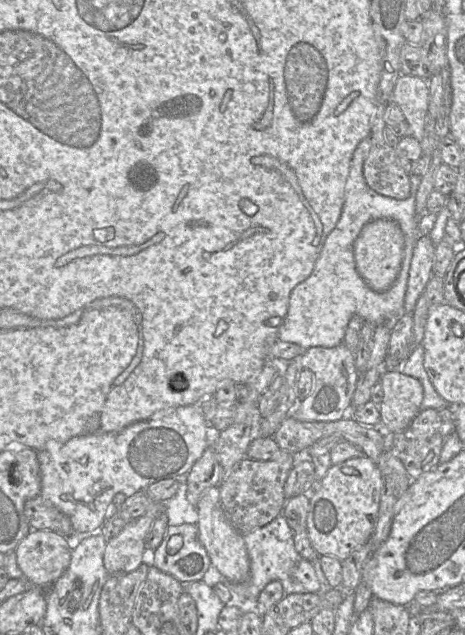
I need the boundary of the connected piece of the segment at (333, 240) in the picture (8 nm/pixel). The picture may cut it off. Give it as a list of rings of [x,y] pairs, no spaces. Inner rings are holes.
[[[365,137],[354,151],[350,172],[345,186],[345,200],[340,219],[327,236],[310,276],[296,285],[289,297],[287,314],[279,327],[278,338],[283,342],[299,345],[303,350],[310,347],[332,348],[343,343],[350,319],[358,315],[365,322],[391,325],[405,314],[404,301],[414,248],[422,236],[416,214],[416,194],[422,176],[409,174],[411,193],[407,199],[397,200],[380,195],[366,183],[363,173],[364,161],[371,148],[371,137]],[[373,220],[396,221],[404,235],[403,260],[399,274],[384,292],[375,292],[359,275],[353,245],[363,226]]]

